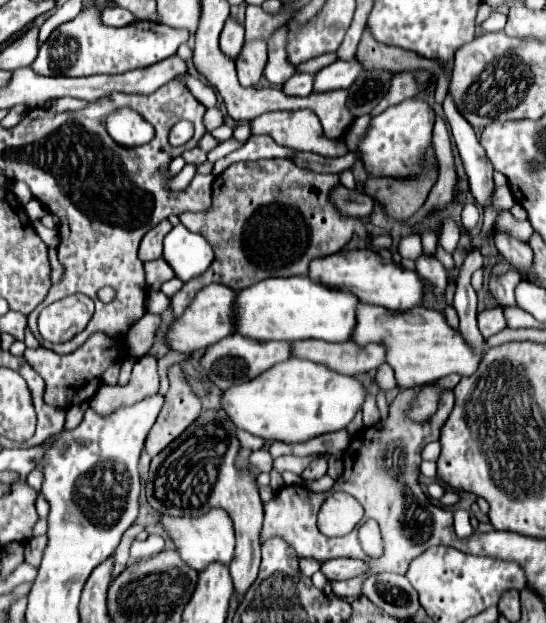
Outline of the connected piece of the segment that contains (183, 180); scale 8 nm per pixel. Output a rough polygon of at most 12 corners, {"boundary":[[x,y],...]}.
{"boundary":[[195,164],[185,168],[171,180],[173,190],[183,190],[197,172]]}

